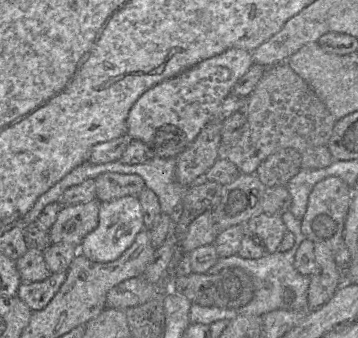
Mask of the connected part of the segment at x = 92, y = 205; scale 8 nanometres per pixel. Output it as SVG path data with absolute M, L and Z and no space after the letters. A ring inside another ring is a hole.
M97 198L62 206L49 230L51 244L68 243L79 247L84 237L98 225L101 201Z

